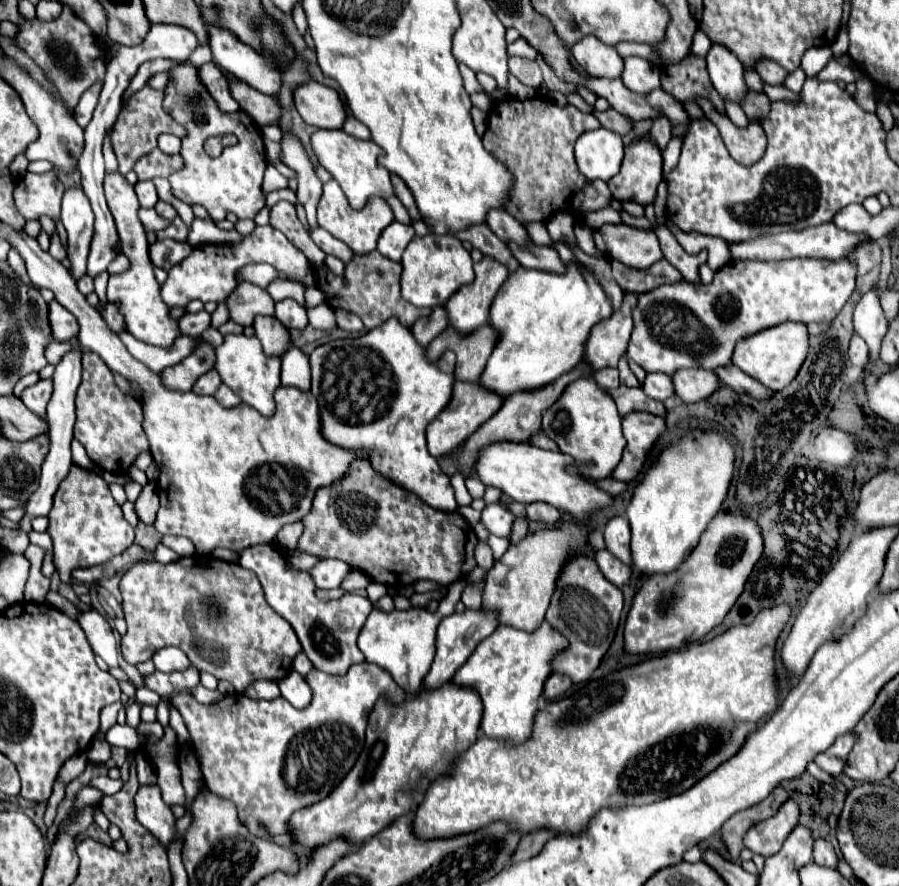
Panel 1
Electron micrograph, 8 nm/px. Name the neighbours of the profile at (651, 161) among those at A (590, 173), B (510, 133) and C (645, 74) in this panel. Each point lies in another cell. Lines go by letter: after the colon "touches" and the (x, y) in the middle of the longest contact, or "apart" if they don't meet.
A: touches (620, 165)
B: touches (609, 190)
C: apart

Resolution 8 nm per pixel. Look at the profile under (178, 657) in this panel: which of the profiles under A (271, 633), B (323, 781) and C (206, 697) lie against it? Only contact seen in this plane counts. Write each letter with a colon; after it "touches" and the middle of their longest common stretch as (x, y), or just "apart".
A: touches (178, 648)
B: touches (172, 672)
C: apart

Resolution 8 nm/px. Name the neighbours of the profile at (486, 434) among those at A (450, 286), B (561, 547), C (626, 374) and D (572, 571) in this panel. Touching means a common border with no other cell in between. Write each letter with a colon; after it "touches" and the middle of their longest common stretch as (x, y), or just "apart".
A: apart
B: apart
C: apart
D: apart

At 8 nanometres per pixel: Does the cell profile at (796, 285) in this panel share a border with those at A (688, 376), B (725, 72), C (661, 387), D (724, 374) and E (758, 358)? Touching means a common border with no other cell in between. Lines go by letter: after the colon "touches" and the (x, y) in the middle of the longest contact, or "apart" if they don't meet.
A: touches (691, 368)
B: apart
C: touches (659, 372)
D: touches (721, 366)
E: touches (763, 330)

